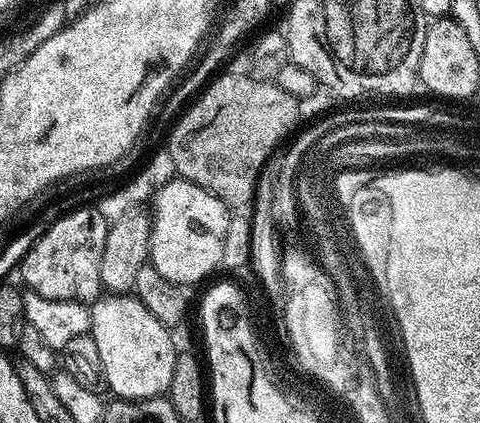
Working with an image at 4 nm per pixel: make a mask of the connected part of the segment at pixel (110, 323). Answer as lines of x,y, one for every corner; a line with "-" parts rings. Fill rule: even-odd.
107,295
90,306
91,338
101,354
106,388
125,401
147,401
170,390
177,356
172,330
157,323
149,311
131,295

